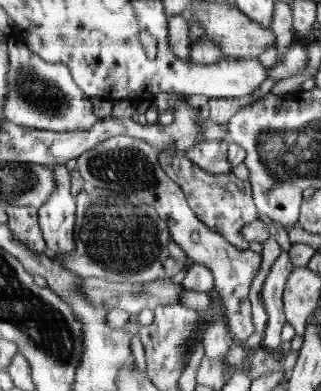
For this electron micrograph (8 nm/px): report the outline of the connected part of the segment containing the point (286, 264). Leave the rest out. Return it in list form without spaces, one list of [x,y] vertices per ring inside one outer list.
[[[285,250],[271,265],[267,276],[262,284],[262,296],[265,311],[268,314],[265,335],[261,347],[271,352],[281,344],[281,328],[286,322],[282,303],[282,292],[290,272],[294,269],[289,253]]]

